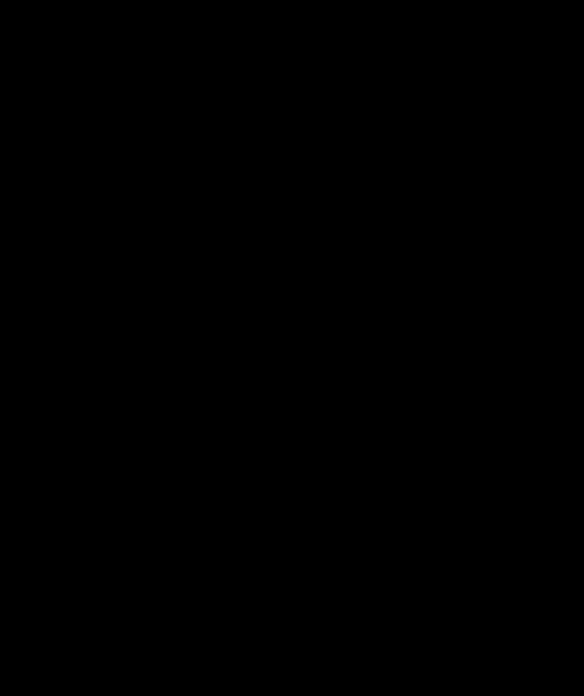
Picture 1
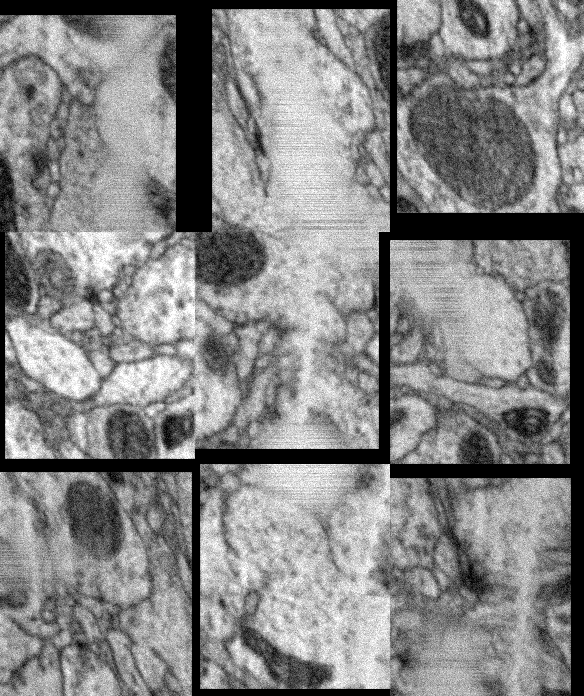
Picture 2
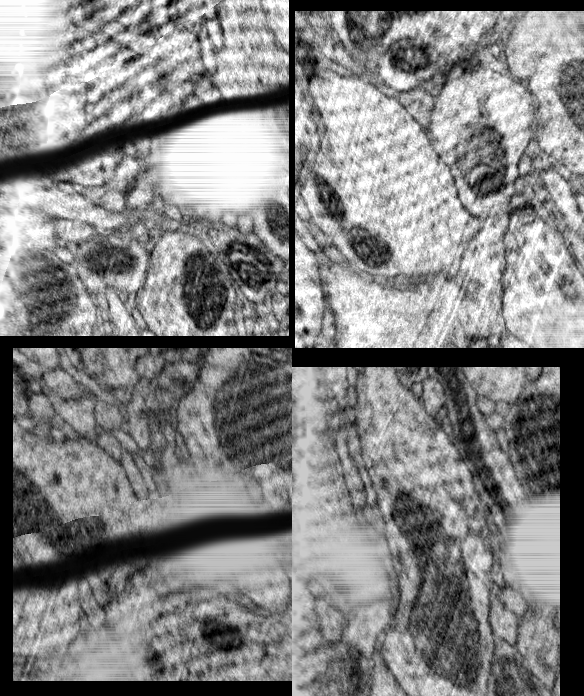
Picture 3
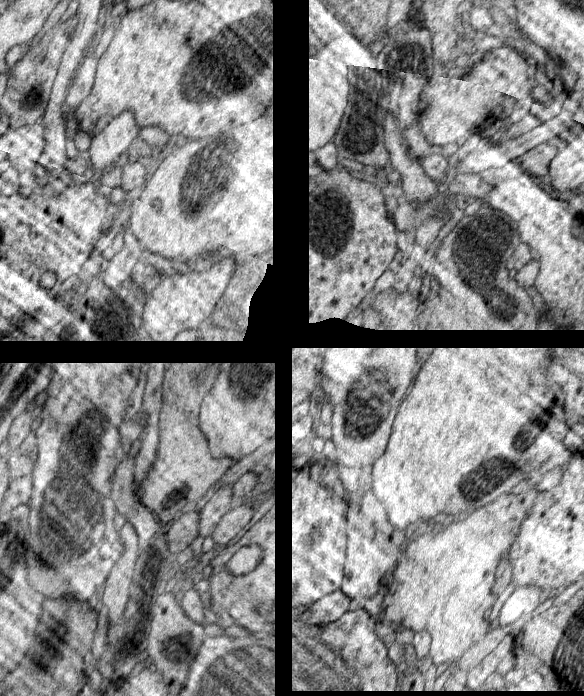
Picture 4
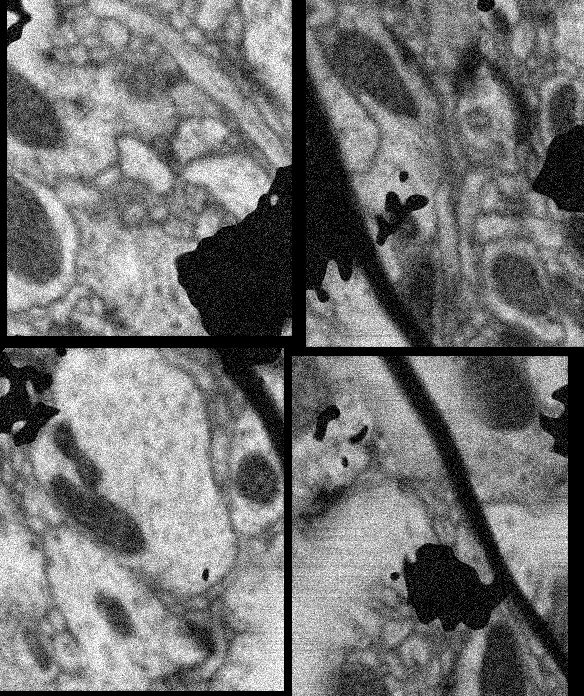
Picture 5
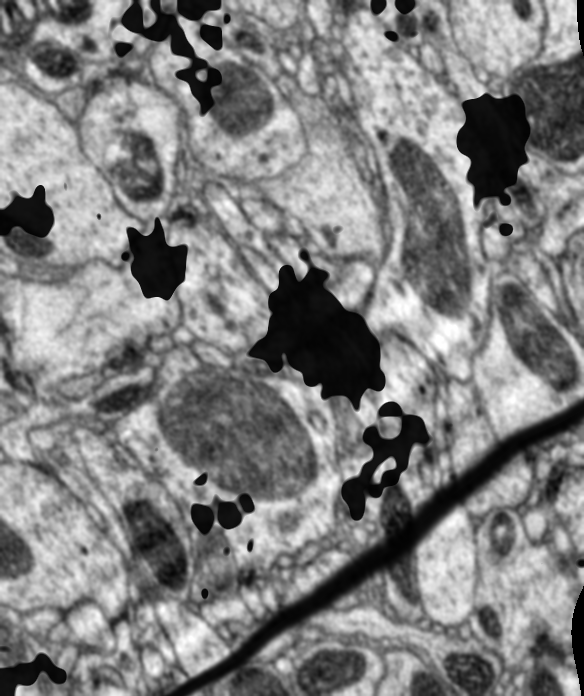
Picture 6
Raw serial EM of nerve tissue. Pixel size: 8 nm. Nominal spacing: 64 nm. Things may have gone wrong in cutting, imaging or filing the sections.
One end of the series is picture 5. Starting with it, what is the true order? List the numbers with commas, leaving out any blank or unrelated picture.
5, 4, 3, 6, 2

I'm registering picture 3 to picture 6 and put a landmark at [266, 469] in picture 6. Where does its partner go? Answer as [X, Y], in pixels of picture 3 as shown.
[16, 115]

